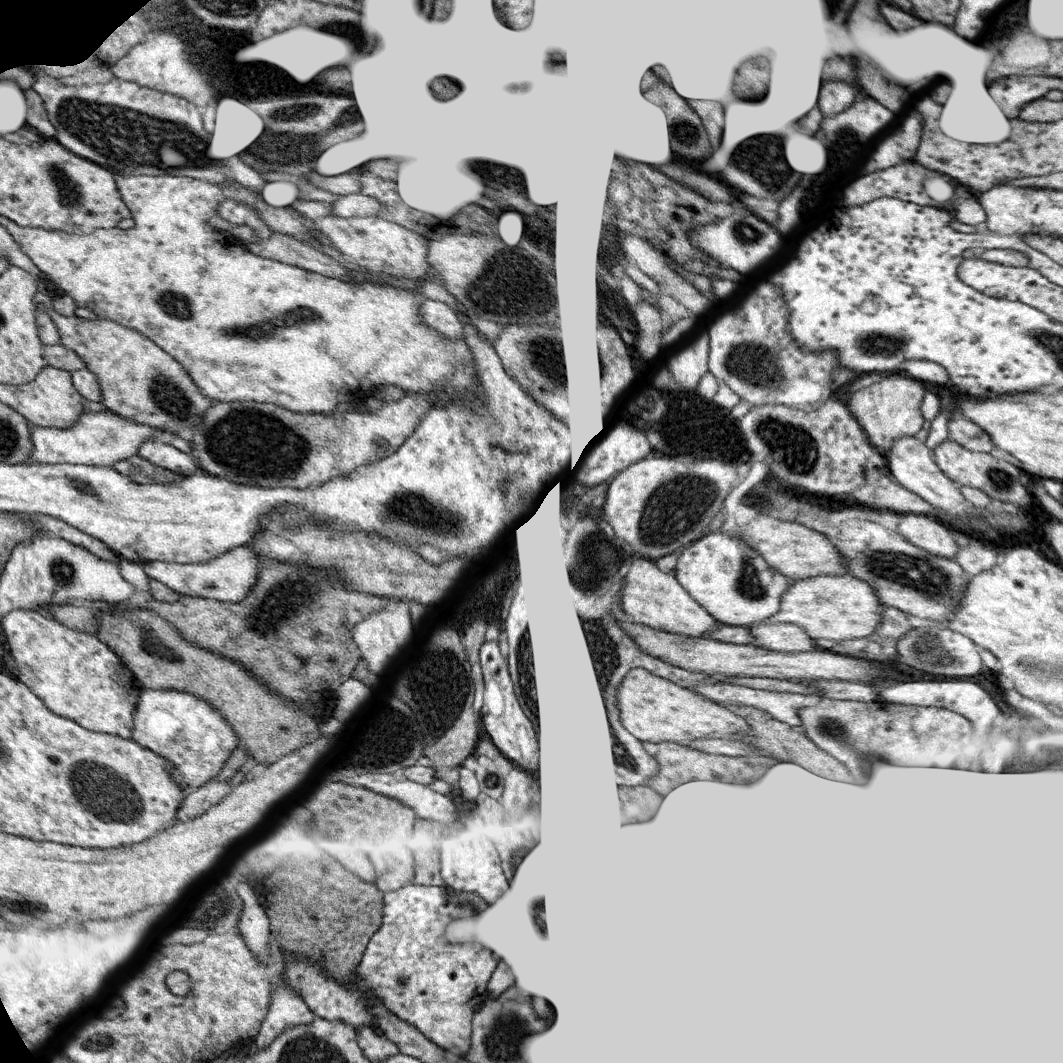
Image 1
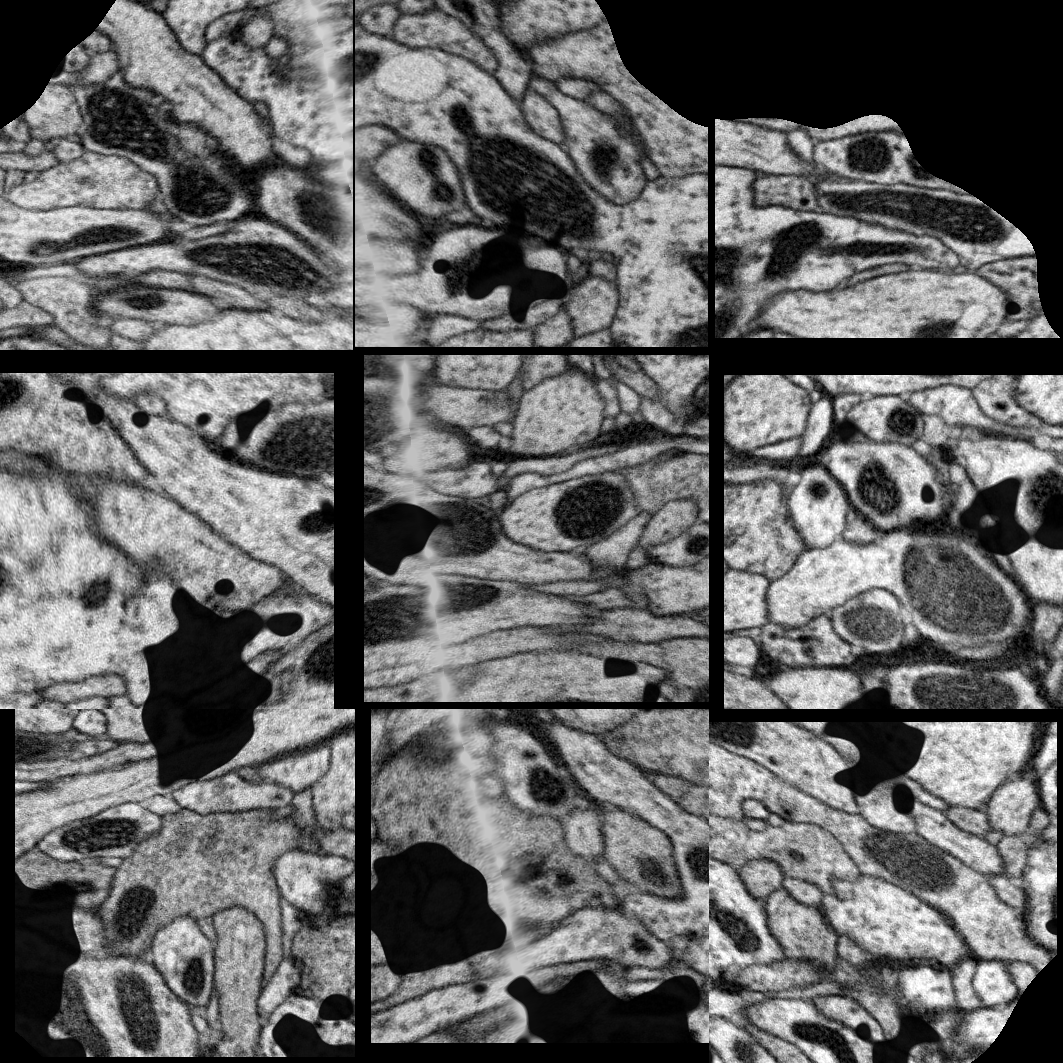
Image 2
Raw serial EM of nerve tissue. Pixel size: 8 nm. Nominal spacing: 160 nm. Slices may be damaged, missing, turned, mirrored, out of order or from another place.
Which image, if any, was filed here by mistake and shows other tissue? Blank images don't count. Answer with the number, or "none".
none

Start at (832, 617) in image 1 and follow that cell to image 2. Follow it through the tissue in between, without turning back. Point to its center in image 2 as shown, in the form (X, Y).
(738, 598)

